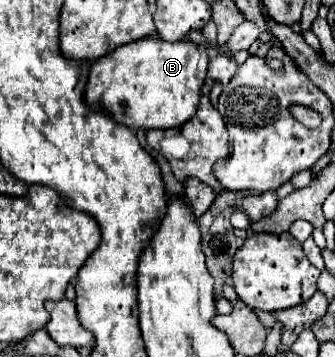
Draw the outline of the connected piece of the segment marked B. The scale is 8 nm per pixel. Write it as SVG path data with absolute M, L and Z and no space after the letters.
M147 36L145 40L115 48L91 64L85 100L89 106L105 106L115 122L133 130L177 128L197 112L207 64L207 52L191 40L165 42L159 36Z

